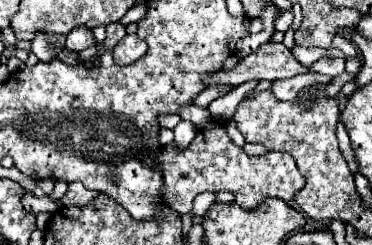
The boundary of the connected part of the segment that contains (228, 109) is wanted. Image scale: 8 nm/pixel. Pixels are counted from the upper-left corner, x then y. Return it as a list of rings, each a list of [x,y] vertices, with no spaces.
[[[257,80],[246,81],[236,90],[232,90],[228,96],[216,98],[216,100],[208,106],[212,118],[214,118],[214,120],[230,120],[230,118],[234,116],[236,108],[238,108],[238,104],[242,102],[242,98],[248,94],[249,90],[254,89],[258,82]]]

